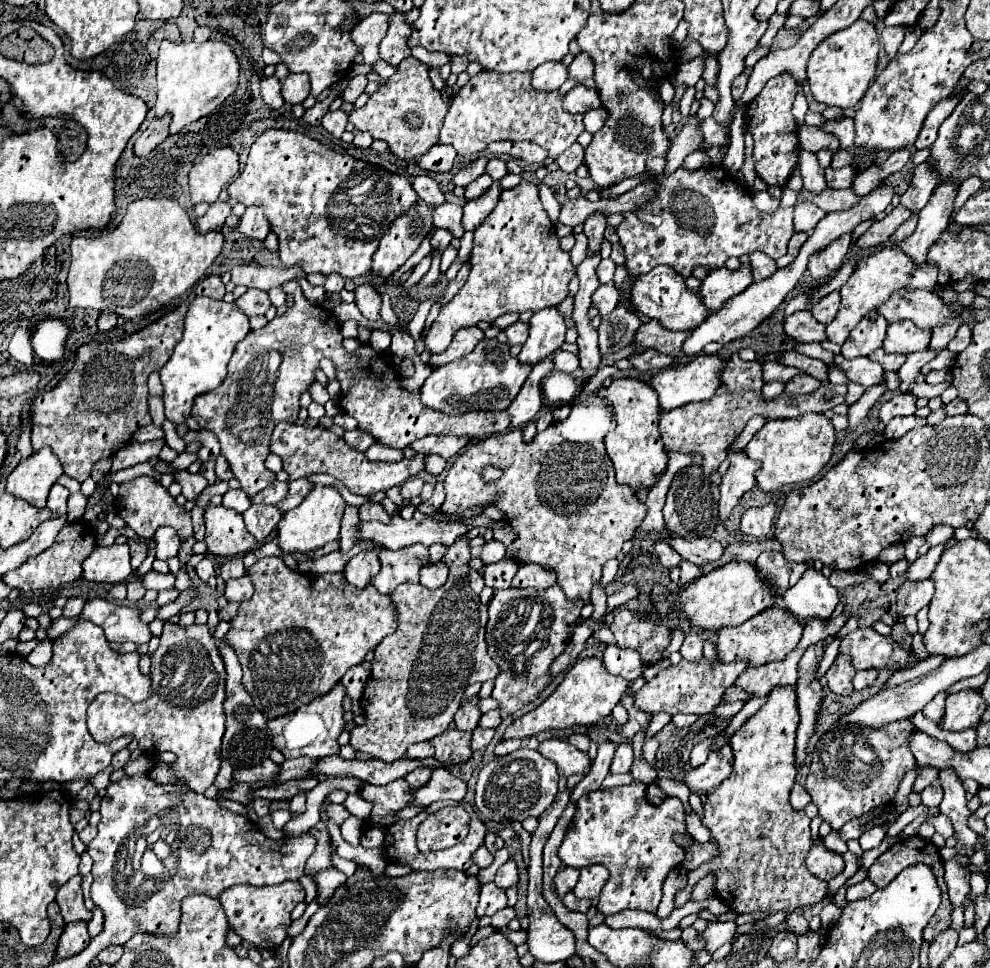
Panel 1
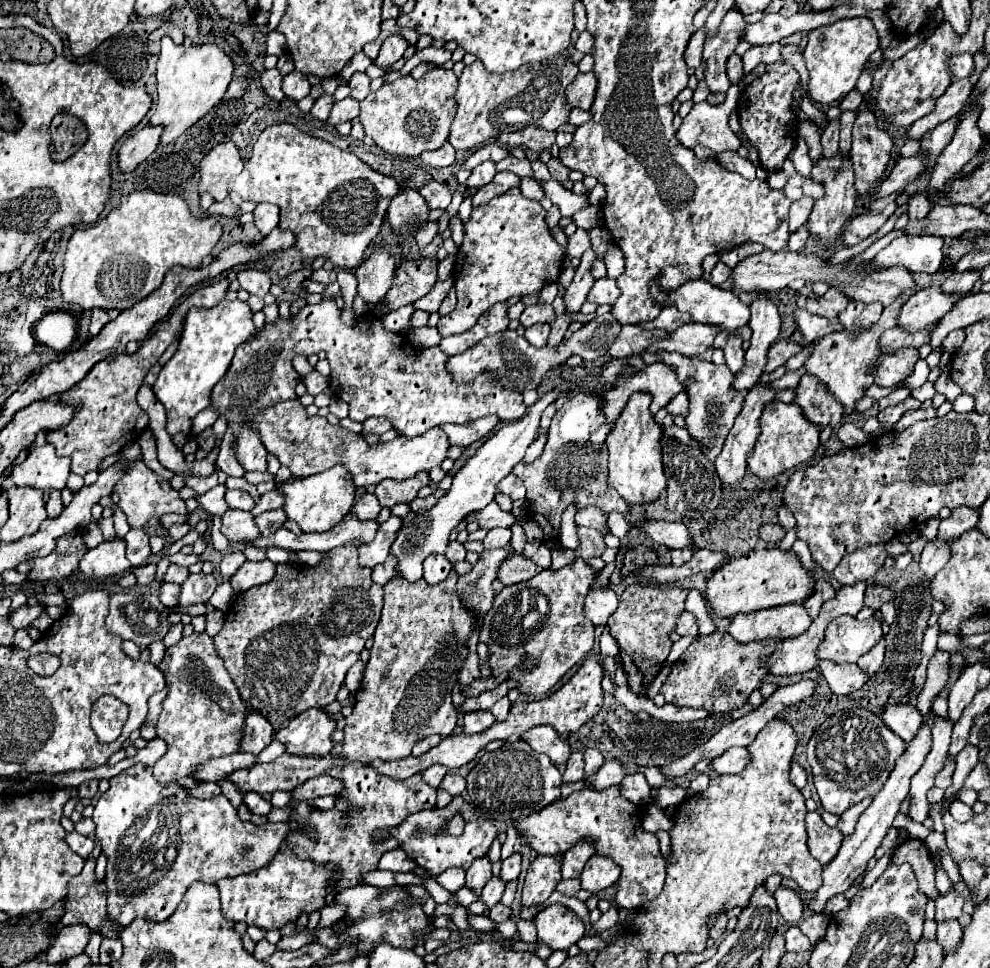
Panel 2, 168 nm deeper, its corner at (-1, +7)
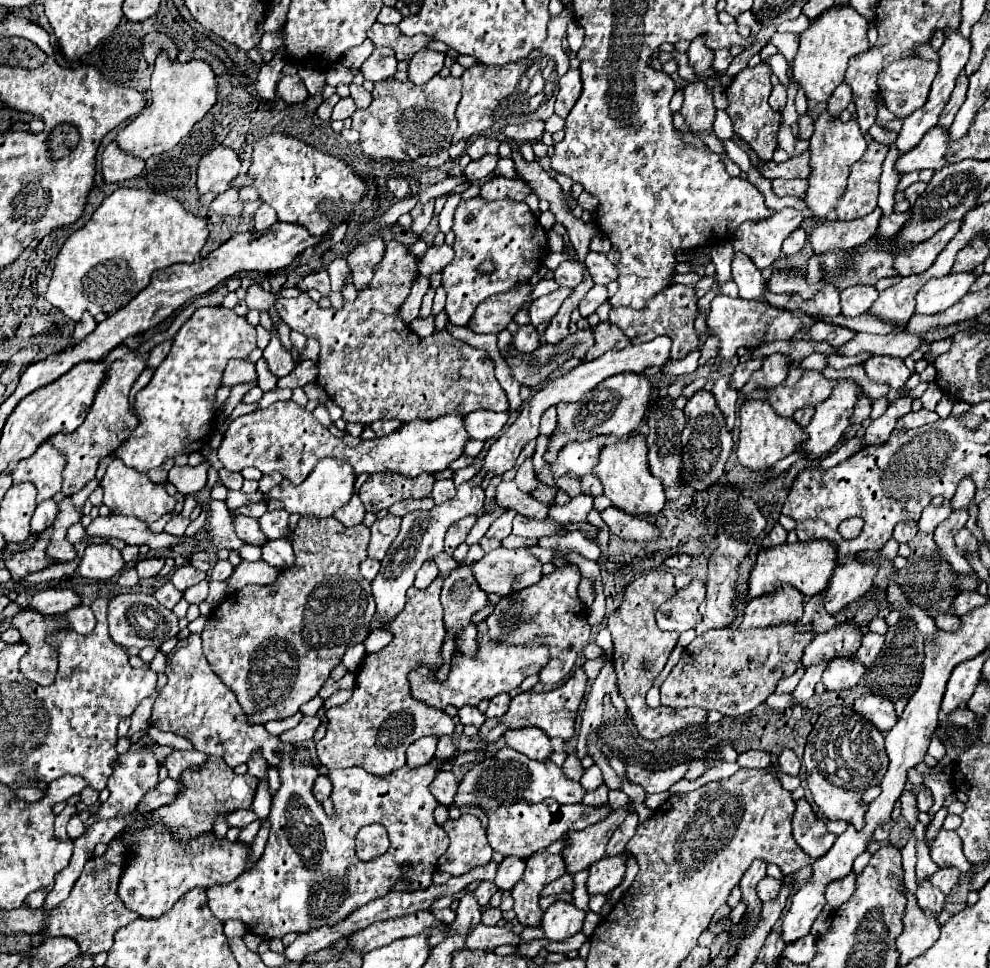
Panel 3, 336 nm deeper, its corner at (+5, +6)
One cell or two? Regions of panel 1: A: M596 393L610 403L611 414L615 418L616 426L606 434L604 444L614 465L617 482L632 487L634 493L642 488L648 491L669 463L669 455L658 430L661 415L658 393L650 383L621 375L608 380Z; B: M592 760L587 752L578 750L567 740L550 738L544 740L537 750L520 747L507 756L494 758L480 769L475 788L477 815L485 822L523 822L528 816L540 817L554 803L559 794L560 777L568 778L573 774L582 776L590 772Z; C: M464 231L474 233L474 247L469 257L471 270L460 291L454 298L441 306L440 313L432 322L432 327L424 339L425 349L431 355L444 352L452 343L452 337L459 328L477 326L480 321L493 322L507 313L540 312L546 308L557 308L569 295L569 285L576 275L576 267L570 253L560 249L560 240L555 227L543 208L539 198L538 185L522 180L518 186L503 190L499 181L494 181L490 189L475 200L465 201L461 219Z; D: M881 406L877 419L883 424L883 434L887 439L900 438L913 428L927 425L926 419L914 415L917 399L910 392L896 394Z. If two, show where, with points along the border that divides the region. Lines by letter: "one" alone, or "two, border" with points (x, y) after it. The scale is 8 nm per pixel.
A: one
B: two, border (537, 751), (555, 764), (556, 771), (561, 776)
C: two, border (503, 190), (497, 197), (495, 206), (474, 231)
D: two, border (913, 415), (895, 416), (883, 426)

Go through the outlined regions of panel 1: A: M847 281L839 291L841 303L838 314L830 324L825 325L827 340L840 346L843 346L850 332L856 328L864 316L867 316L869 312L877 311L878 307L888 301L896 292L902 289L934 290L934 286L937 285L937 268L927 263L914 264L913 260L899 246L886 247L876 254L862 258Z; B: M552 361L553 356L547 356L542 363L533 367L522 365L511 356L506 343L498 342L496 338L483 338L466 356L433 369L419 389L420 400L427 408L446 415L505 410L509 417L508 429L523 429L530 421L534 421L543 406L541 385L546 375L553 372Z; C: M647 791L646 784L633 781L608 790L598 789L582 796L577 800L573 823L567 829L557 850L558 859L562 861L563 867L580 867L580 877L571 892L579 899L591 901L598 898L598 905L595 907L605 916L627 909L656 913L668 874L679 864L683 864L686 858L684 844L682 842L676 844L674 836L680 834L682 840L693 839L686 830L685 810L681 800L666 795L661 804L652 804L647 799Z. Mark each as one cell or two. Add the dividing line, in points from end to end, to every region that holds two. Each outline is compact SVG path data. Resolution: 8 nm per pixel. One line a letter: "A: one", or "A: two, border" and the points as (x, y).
A: one
B: two, border (532, 367), (519, 389), (506, 410)
C: two, border (579, 866), (602, 864), (607, 870), (608, 877), (603, 884), (598, 898)

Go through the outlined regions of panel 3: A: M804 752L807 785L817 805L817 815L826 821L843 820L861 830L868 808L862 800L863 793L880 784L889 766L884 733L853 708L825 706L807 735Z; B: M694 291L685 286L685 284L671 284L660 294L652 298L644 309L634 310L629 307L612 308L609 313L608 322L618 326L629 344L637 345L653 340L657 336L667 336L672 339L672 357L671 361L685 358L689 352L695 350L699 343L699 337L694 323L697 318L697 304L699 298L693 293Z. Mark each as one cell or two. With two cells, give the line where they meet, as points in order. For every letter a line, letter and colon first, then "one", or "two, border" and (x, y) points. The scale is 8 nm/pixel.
A: one
B: one

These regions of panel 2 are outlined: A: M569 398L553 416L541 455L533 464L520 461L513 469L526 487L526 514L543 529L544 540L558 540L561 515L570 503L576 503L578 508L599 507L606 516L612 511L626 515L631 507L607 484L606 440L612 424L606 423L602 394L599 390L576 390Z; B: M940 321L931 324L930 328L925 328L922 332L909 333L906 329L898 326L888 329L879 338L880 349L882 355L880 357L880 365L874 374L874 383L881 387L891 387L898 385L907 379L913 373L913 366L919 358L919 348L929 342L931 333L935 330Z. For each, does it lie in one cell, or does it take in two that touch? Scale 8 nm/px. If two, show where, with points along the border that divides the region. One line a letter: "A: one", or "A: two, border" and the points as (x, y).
A: one
B: two, border (918, 349), (916, 347), (901, 347), (895, 352), (882, 354)

